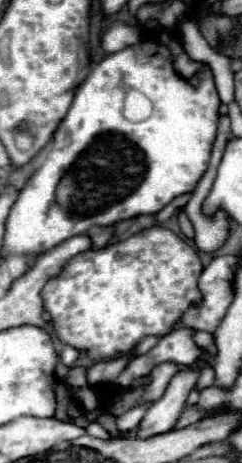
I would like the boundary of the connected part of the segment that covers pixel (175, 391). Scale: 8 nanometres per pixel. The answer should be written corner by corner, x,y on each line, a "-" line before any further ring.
180,371
180,375
172,379
162,399
158,399
140,421
136,429
136,439
148,439
148,437
166,433
176,425
182,413
182,407
186,403
186,397
192,391
198,375
200,371

